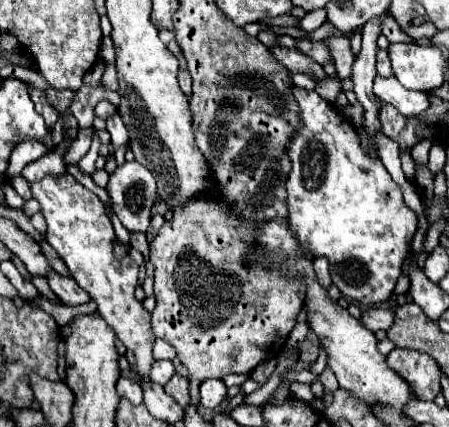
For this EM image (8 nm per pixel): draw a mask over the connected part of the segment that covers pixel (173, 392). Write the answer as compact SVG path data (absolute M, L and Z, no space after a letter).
M173 375L169 379L169 383L165 385L165 393L171 395L181 407L185 407L189 403L189 389L187 389L187 379L183 379L181 375Z

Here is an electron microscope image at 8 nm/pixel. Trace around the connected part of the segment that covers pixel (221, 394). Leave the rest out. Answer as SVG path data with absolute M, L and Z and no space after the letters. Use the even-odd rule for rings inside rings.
M205 379L201 383L201 405L215 409L227 397L227 387L221 379Z

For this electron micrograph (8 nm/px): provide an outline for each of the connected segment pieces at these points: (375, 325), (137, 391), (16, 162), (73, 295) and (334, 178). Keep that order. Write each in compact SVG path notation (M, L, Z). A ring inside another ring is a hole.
M373 307L361 315L361 323L371 331L379 331L379 329L387 331L391 327L393 319L395 319L395 311L383 309L383 307Z
M121 377L121 379L117 381L117 393L119 393L121 397L129 399L133 405L139 405L139 403L143 401L143 393L141 393L141 387L139 387L135 381L127 379L127 377Z
M23 141L23 143L19 143L19 145L13 149L13 153L11 153L9 167L7 167L7 177L9 177L9 179L17 177L27 163L31 163L31 161L43 157L47 151L49 151L49 149L47 149L41 141Z
M51 269L47 273L47 281L49 281L51 291L65 305L81 305L81 303L87 303L91 299L85 289L79 289L79 285L75 285L75 279L73 277L63 277L63 275L59 275L59 273L55 273Z
M295 89L301 105L303 129L289 143L293 169L287 179L291 231L315 257L327 257L331 277L347 299L375 305L389 299L419 217L403 201L401 187L391 179L381 159L369 157L359 147L355 127L315 91Z

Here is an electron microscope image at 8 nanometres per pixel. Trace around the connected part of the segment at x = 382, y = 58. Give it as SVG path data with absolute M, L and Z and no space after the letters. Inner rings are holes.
M383 49L377 53L377 73L381 77L391 77L393 75L391 73L391 61L387 57L387 51L383 51Z

